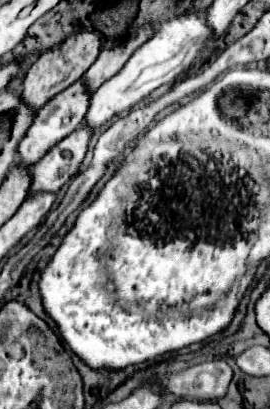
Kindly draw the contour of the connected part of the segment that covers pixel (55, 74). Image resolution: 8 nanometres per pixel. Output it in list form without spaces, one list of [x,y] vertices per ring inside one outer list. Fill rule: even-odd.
[[[85,31],[85,33],[77,33],[71,35],[63,45],[45,51],[27,71],[25,79],[23,79],[23,89],[21,89],[21,101],[29,103],[29,107],[33,107],[33,111],[37,113],[49,99],[53,99],[57,93],[61,93],[63,89],[67,89],[69,85],[73,85],[75,81],[81,79],[81,75],[91,67],[91,63],[97,59],[101,49],[101,39],[97,33],[93,31]]]

